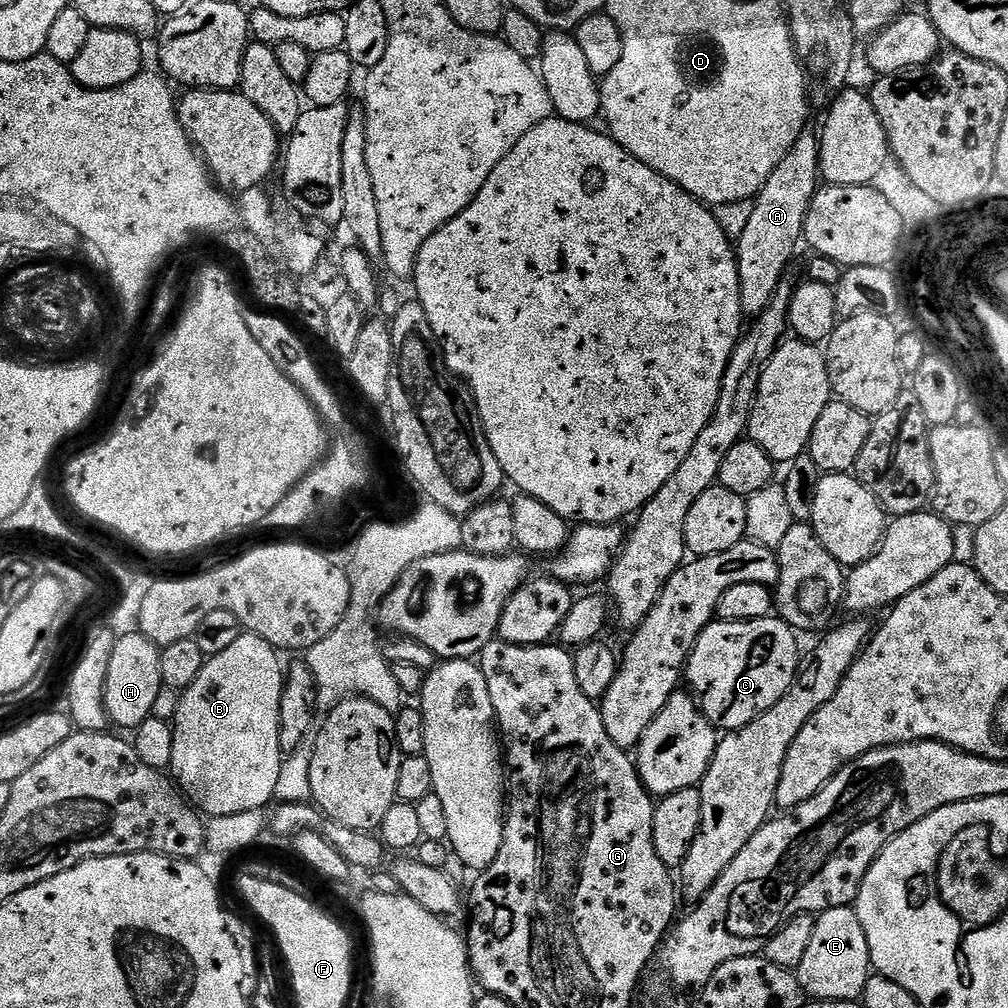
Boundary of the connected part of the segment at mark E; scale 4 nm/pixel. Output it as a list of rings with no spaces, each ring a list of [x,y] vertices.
[[[855,907],[831,908],[816,916],[814,934],[802,962],[794,971],[805,997],[812,999],[813,996],[813,1001],[856,1002],[863,997],[864,987],[874,969],[866,930],[862,930],[862,922],[858,922]]]

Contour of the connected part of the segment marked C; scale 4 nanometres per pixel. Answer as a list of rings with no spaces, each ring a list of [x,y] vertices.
[[[779,615],[750,622],[713,619],[688,655],[686,684],[704,717],[725,733],[754,722],[788,693],[800,671],[802,651],[797,633]]]

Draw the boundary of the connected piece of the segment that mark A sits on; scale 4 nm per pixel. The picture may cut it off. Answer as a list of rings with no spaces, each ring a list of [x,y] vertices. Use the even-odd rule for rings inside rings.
[[[806,130],[790,146],[786,158],[774,166],[770,178],[766,178],[766,186],[753,199],[753,209],[751,211],[750,222],[741,232],[734,244],[736,261],[738,262],[738,278],[740,279],[740,297],[742,298],[742,310],[745,317],[755,318],[774,298],[778,286],[785,279],[784,271],[788,268],[788,263],[792,260],[792,255],[796,252],[796,247],[801,247],[804,235],[804,223],[806,214],[810,210],[810,202],[816,197],[818,185],[821,183],[820,175],[820,138],[812,130]]]

